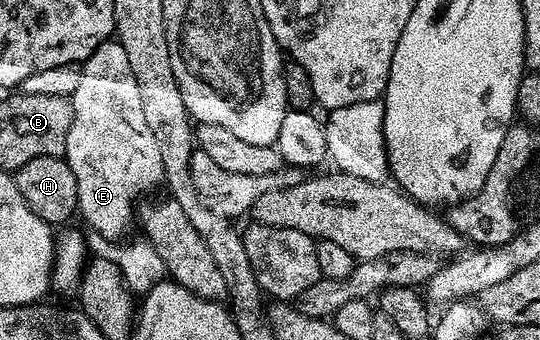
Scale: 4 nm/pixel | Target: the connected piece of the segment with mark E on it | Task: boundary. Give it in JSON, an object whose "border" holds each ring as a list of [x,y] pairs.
{"border":[[[117,40],[101,42],[81,63],[80,69],[80,85],[72,95],[74,119],[72,128],[68,128],[68,144],[64,155],[66,163],[72,168],[72,176],[76,176],[77,213],[80,218],[82,214],[83,220],[91,226],[91,231],[111,240],[122,240],[129,235],[126,233],[130,225],[135,225],[136,203],[140,196],[149,195],[146,194],[149,190],[163,185],[166,176],[164,160],[160,156],[160,144],[156,144],[156,136],[152,128],[148,128],[148,120],[144,120],[140,87],[136,84],[136,76],[132,76],[128,55],[121,44]]]}

